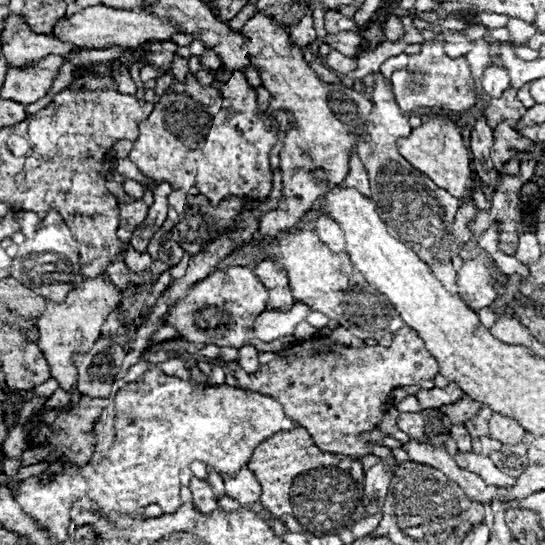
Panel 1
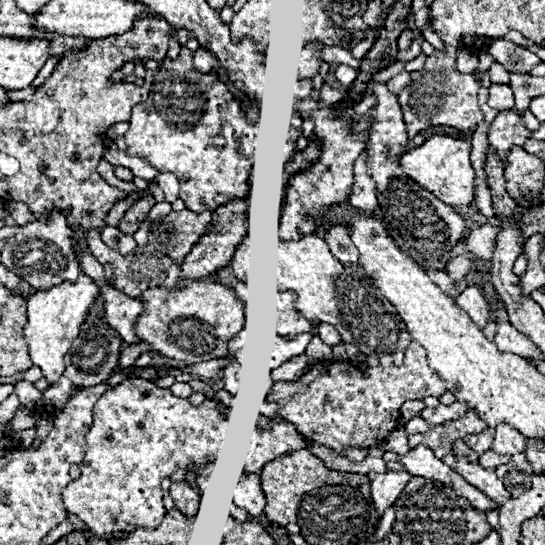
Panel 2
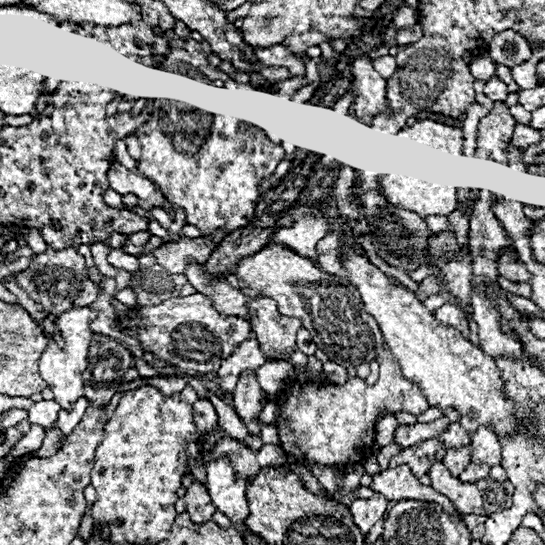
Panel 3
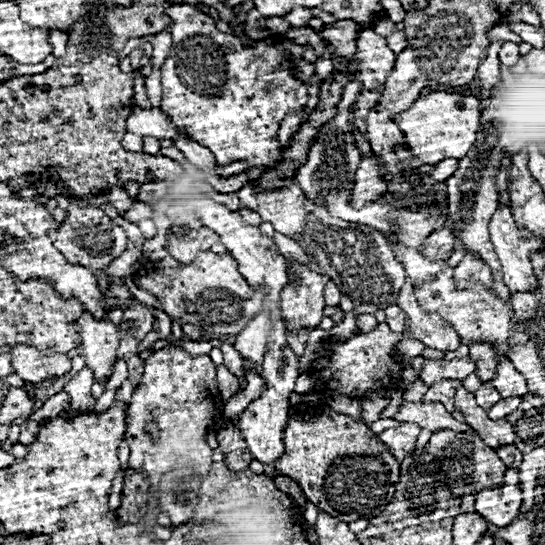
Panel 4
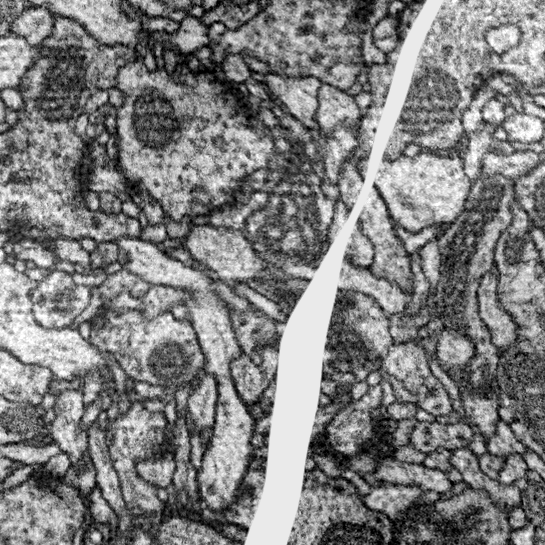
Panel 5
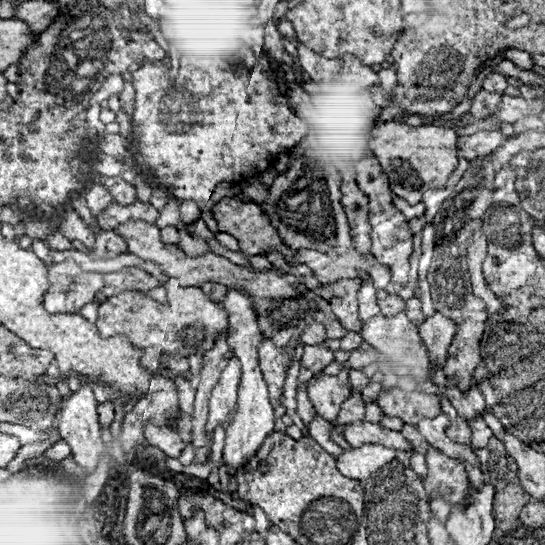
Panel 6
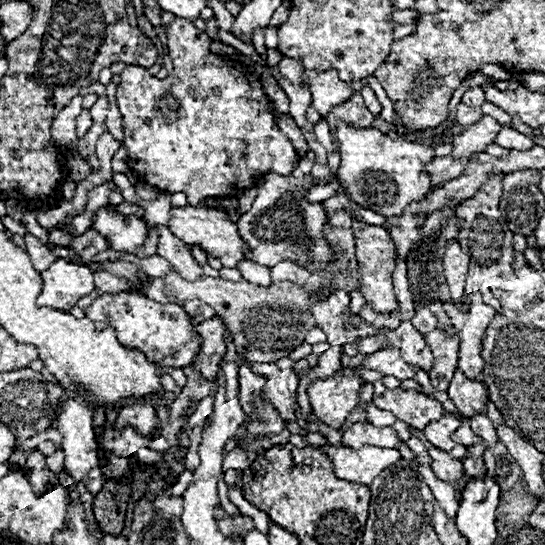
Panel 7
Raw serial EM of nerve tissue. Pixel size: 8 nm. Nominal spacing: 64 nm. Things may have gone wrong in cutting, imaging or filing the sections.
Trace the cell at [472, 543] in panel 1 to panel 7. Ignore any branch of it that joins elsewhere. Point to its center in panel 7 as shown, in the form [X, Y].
[476, 519]

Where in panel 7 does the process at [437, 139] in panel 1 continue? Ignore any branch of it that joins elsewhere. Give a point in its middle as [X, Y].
[364, 152]

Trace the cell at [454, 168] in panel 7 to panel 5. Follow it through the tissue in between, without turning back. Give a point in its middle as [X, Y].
[519, 166]

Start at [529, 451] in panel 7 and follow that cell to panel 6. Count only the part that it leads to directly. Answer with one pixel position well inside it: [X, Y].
[533, 468]

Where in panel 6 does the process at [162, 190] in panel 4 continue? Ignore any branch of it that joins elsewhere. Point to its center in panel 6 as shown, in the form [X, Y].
[109, 245]

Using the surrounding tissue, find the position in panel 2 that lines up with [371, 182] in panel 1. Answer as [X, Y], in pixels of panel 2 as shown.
[380, 198]

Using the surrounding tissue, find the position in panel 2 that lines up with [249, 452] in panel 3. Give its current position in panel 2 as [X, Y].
[265, 441]

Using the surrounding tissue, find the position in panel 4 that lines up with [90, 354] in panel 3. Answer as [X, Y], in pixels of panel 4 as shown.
[118, 310]

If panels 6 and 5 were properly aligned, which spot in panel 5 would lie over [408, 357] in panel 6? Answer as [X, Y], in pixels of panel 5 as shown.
[424, 387]

